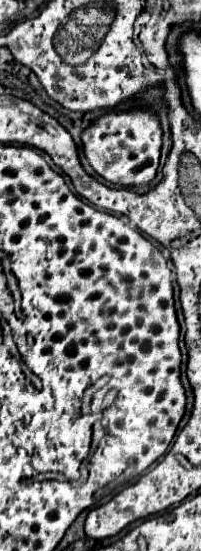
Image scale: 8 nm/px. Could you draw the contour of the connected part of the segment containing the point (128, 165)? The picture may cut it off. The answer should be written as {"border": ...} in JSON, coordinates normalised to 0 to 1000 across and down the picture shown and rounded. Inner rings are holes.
{"border":[[[662,198],[622,205],[532,205],[413,238],[413,270],[453,303],[532,328],[612,339],[741,336],[791,303],[801,230],[751,198]]]}

